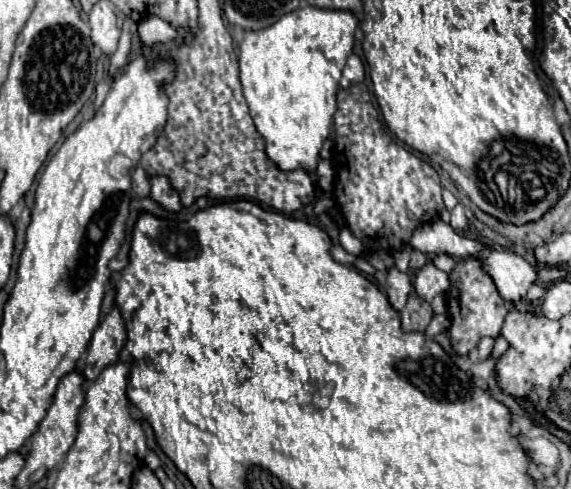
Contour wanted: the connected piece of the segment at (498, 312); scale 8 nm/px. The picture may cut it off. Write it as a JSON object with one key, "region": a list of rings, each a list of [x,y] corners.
{"region":[[[474,258],[460,260],[456,264],[456,268],[452,270],[452,274],[450,274],[450,282],[452,282],[454,288],[458,288],[460,316],[454,318],[454,322],[452,322],[450,330],[448,330],[448,336],[450,336],[454,352],[458,356],[466,356],[472,348],[478,346],[478,342],[484,336],[490,336],[490,338],[498,338],[500,336],[500,328],[502,328],[504,316],[512,308],[512,304],[510,302],[506,304],[506,300],[500,298],[492,278],[480,270],[480,262],[474,260]]]}

